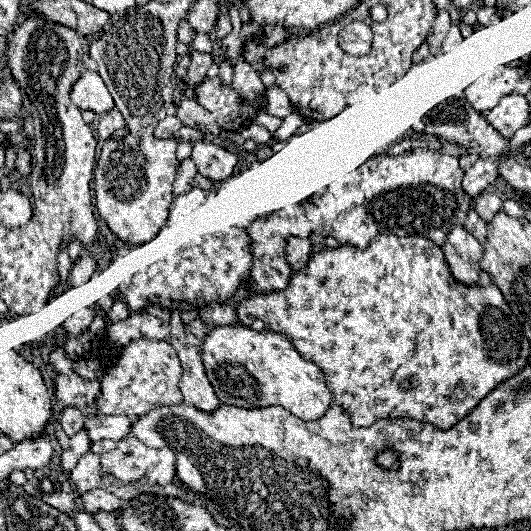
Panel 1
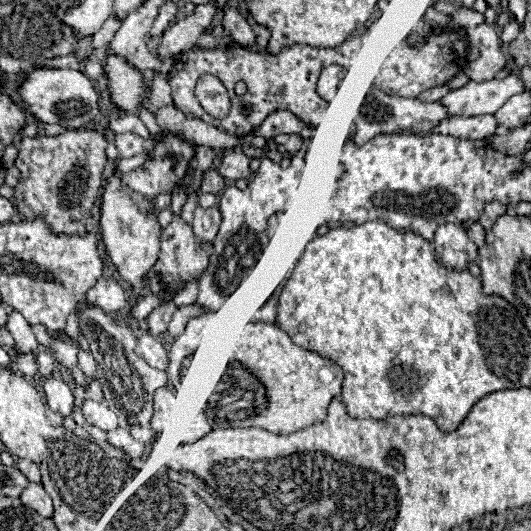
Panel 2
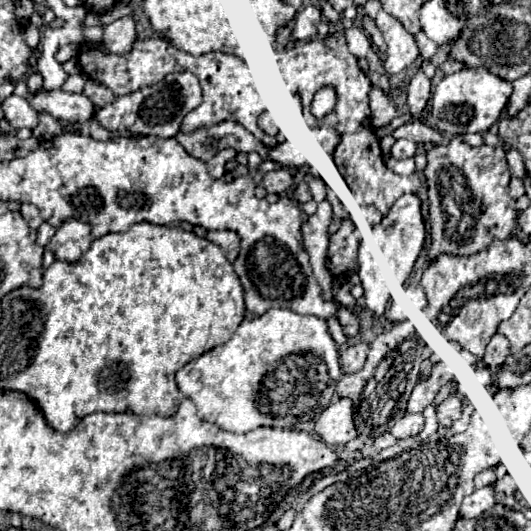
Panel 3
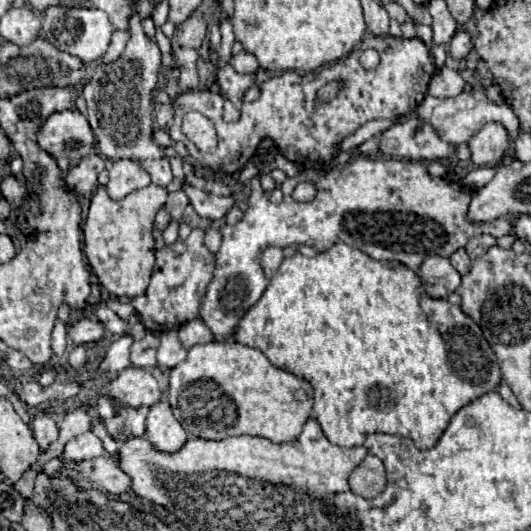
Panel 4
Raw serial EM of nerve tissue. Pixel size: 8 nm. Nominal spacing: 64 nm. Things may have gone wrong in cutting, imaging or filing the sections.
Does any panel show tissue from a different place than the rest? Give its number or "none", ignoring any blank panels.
none

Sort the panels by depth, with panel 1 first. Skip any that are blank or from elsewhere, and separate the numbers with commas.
1, 4, 2, 3

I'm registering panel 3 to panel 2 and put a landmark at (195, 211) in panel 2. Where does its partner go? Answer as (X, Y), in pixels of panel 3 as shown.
(325, 218)

